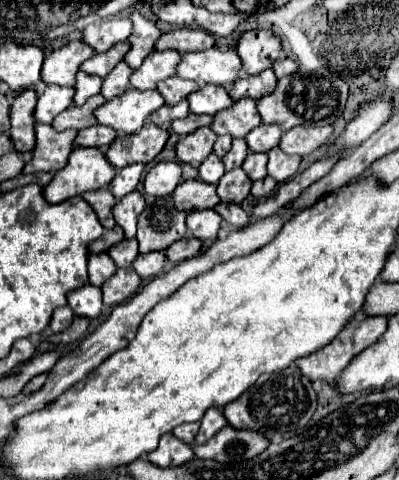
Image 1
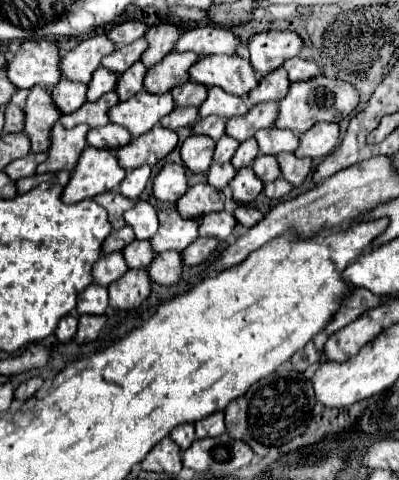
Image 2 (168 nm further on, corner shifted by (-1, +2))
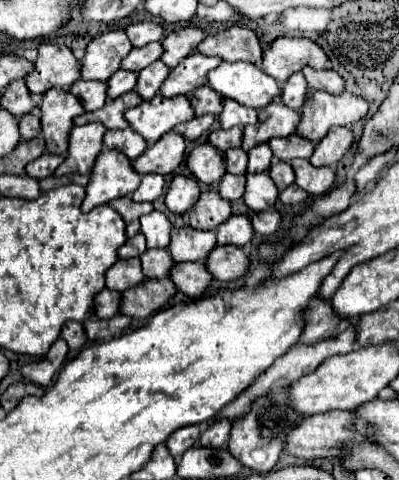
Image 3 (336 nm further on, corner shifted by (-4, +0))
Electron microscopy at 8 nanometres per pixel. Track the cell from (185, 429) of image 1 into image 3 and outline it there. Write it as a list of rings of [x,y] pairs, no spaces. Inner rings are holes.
[[[185,426],[180,428],[180,430],[176,430],[176,432],[166,440],[166,446],[168,446],[170,454],[172,454],[176,460],[180,460],[182,454],[196,444],[198,436],[200,436],[200,426]]]

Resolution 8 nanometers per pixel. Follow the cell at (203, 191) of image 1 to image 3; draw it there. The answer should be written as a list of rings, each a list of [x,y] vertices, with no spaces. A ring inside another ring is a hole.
[[[216,190],[202,192],[198,202],[188,210],[190,226],[196,230],[216,230],[230,216],[230,202]]]

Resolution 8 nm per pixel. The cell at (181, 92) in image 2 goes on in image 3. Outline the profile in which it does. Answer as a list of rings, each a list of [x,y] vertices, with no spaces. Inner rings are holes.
[[[204,84],[204,86],[196,88],[192,92],[192,96],[188,94],[188,100],[190,100],[196,116],[202,116],[202,114],[214,114],[216,116],[216,112],[220,112],[222,96],[216,90],[212,90],[208,84]]]

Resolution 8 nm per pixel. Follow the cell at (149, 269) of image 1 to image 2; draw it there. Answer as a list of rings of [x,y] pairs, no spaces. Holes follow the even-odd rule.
[[[169,250],[165,254],[155,256],[155,260],[149,266],[149,276],[153,282],[161,286],[175,286],[181,280],[181,268],[183,268],[181,254]]]

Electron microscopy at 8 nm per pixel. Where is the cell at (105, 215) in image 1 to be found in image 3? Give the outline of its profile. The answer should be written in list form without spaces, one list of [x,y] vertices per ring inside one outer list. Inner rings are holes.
[[[122,196],[122,198],[116,198],[110,202],[110,206],[122,216],[122,220],[126,222],[126,236],[132,238],[138,230],[140,230],[140,222],[138,218],[142,214],[148,214],[152,212],[152,204],[148,202],[134,202],[130,196]]]

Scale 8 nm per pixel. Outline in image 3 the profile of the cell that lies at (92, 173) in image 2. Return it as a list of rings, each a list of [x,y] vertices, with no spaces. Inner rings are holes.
[[[104,148],[90,172],[90,182],[86,186],[86,196],[80,206],[82,212],[90,212],[108,200],[126,196],[134,192],[140,184],[140,174],[132,170],[128,156],[116,150]]]

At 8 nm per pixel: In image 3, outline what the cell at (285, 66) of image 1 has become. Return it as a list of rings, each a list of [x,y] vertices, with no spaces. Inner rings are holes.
[[[306,66],[302,74],[310,90],[326,90],[330,94],[340,94],[344,90],[344,80],[334,70],[314,70]]]

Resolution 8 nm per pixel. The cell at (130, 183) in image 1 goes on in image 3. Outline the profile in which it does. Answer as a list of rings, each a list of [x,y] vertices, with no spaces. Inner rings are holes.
[[[160,174],[142,176],[140,186],[132,192],[132,200],[136,202],[154,202],[164,190],[164,178]]]

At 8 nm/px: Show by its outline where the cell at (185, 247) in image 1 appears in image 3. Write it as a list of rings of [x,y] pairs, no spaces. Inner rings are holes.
[[[216,246],[206,258],[206,270],[222,282],[240,278],[248,268],[248,256],[238,246]]]

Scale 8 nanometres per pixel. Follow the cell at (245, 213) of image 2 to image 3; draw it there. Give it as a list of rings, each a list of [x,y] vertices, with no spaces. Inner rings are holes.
[[[264,210],[264,212],[256,212],[252,218],[250,218],[252,226],[254,226],[254,232],[262,234],[262,236],[272,236],[278,226],[280,226],[280,214],[276,210]]]

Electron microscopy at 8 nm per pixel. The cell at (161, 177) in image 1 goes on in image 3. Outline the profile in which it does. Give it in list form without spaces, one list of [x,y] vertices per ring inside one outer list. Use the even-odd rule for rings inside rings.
[[[174,174],[166,192],[166,206],[174,214],[184,214],[188,208],[192,208],[192,204],[196,204],[198,196],[200,196],[200,188],[194,178]]]

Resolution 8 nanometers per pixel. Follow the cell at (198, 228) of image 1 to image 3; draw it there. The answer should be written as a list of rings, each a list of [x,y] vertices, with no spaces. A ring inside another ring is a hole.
[[[230,216],[224,224],[220,224],[216,232],[218,232],[218,244],[244,246],[254,238],[252,224],[246,216]]]

